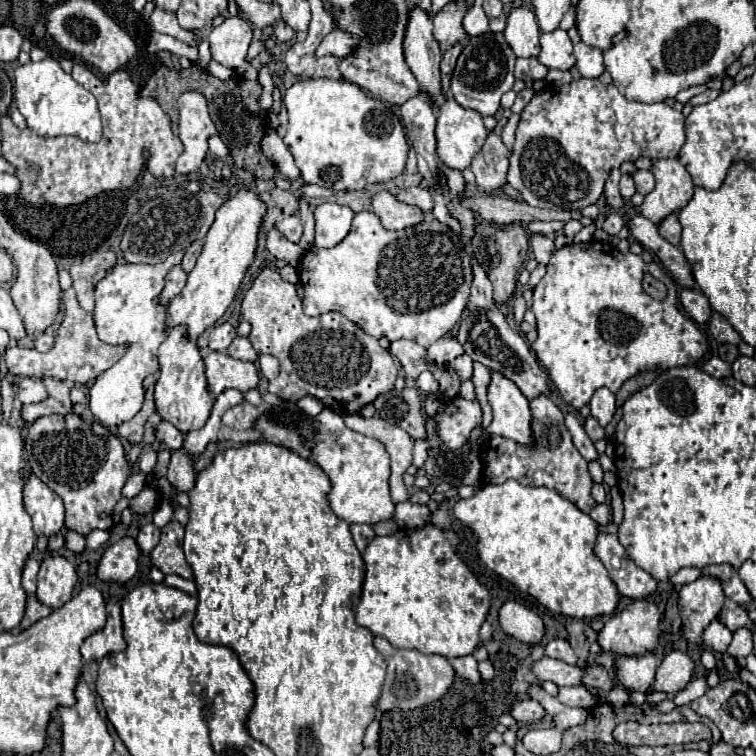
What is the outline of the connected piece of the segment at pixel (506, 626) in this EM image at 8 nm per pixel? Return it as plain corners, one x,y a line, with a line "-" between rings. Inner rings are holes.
506,601
498,611
498,621
502,631
508,633
510,637
524,643
534,643
534,649
530,655
532,661
538,661
540,657
544,657
544,649
538,645
544,635
544,623
536,613
532,613
518,601

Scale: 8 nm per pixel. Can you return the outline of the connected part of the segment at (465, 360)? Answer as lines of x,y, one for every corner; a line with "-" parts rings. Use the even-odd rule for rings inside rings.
466,353
460,355
460,357
456,357
456,359
452,361
452,367
458,371
458,375
460,375
462,381
466,381
466,379
472,377
472,359
470,359

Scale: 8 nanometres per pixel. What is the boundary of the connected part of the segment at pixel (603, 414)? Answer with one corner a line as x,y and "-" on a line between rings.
606,387
598,389
594,393
594,397
590,399
590,409
592,409
592,417
598,419
598,423
602,427
606,427
610,421
612,421
612,415
616,411
616,399
614,399
614,393

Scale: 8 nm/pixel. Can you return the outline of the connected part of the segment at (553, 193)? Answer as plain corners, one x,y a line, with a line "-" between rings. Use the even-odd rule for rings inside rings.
576,79
568,85
538,91
532,101
522,109
516,143
510,157
508,183
520,191
522,199
532,207
542,209
584,209
596,203
604,191
604,183
612,169
618,169
624,161
636,161
650,155
652,159
678,157
680,147
686,141
684,115
668,103
640,103
628,101
612,83
604,85
598,79

